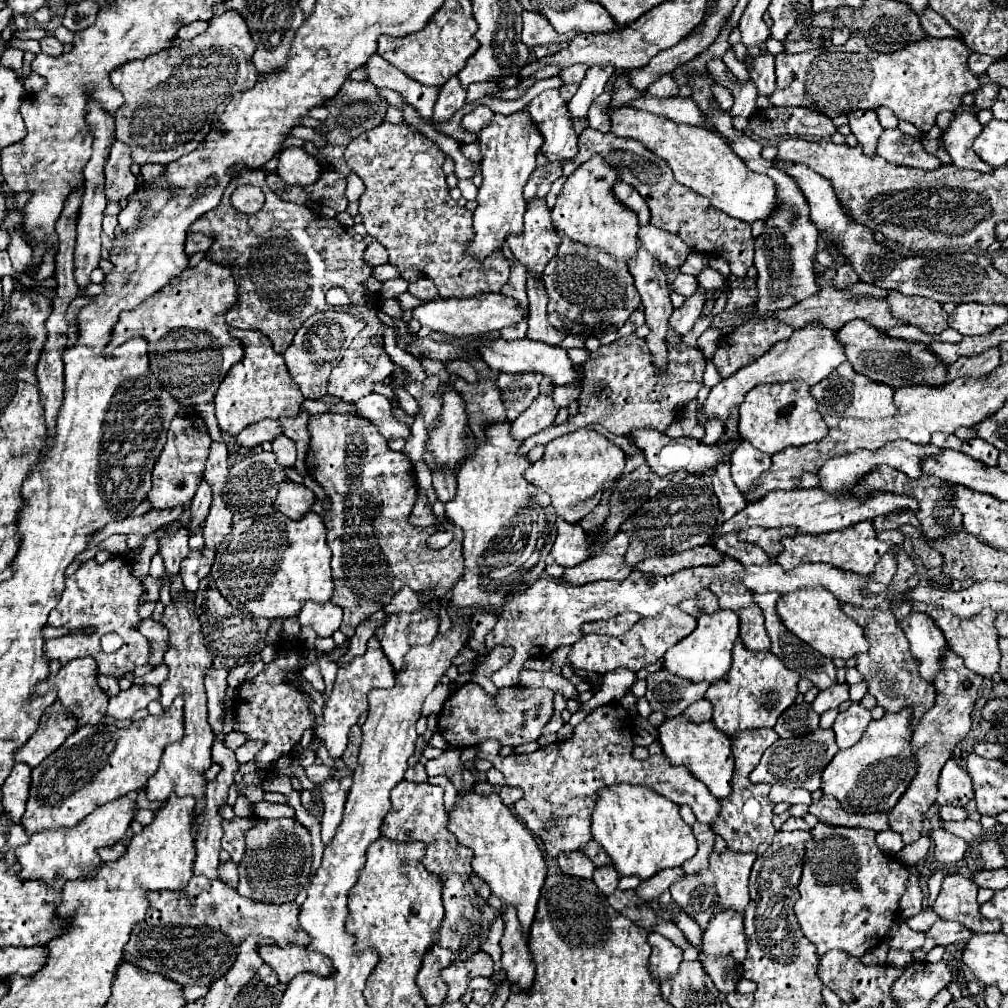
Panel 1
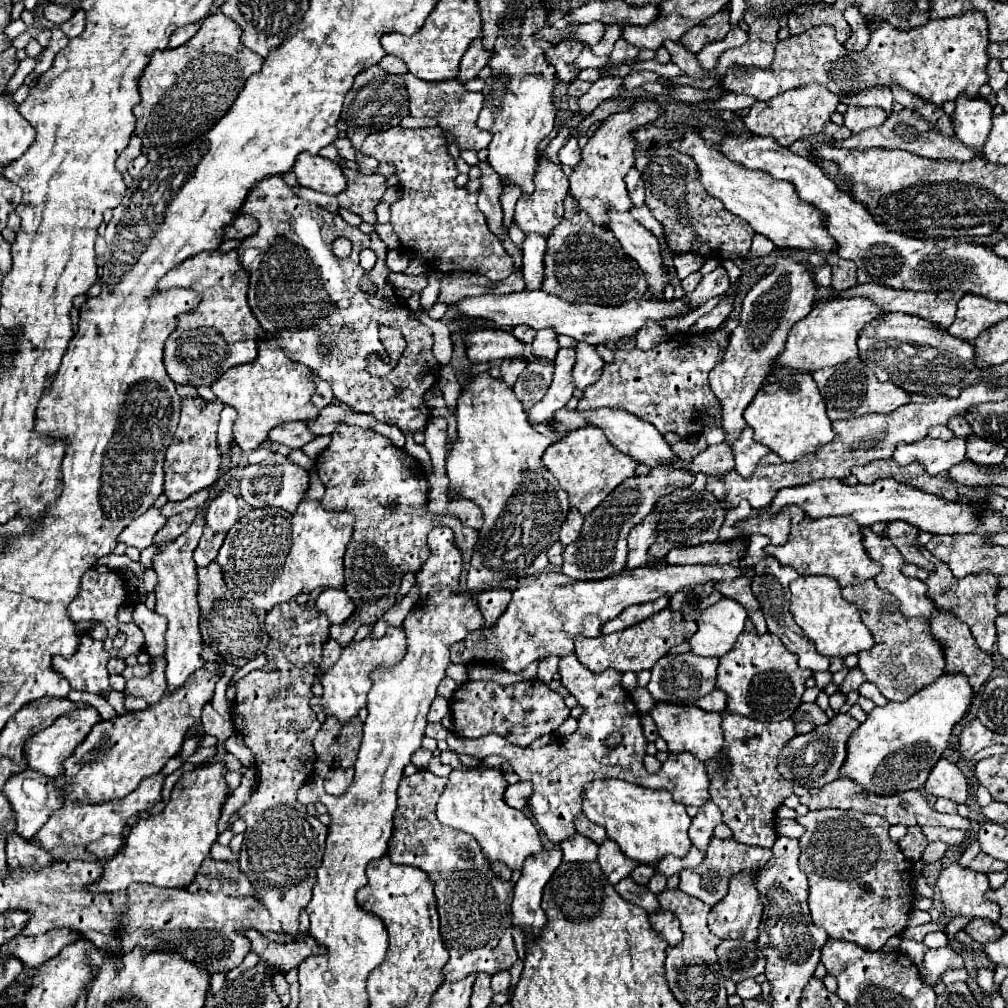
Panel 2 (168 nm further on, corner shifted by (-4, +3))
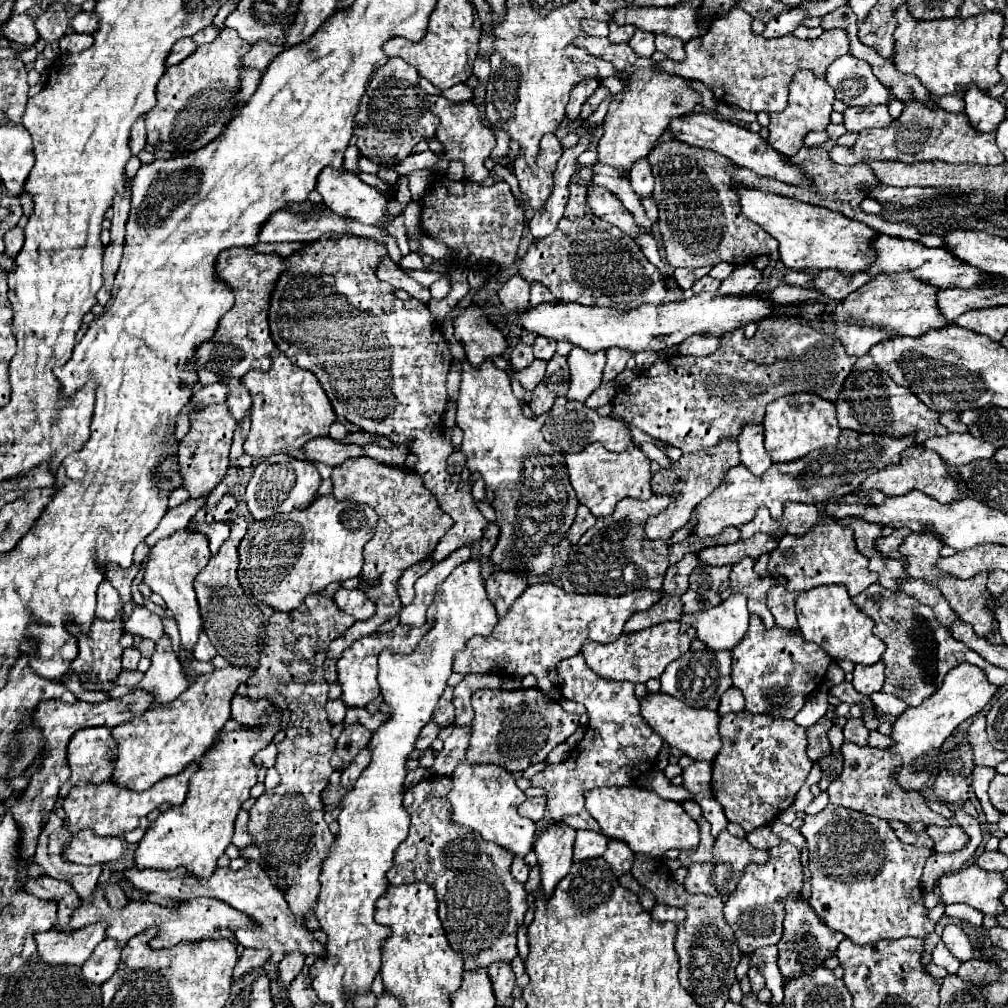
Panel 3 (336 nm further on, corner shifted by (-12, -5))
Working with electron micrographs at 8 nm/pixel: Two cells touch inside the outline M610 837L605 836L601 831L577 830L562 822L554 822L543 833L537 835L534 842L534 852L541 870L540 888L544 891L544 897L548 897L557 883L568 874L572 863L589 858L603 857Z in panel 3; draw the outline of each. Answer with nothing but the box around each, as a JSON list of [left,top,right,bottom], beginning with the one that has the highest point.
[[534,822,576,897],[573,830,610,861]]

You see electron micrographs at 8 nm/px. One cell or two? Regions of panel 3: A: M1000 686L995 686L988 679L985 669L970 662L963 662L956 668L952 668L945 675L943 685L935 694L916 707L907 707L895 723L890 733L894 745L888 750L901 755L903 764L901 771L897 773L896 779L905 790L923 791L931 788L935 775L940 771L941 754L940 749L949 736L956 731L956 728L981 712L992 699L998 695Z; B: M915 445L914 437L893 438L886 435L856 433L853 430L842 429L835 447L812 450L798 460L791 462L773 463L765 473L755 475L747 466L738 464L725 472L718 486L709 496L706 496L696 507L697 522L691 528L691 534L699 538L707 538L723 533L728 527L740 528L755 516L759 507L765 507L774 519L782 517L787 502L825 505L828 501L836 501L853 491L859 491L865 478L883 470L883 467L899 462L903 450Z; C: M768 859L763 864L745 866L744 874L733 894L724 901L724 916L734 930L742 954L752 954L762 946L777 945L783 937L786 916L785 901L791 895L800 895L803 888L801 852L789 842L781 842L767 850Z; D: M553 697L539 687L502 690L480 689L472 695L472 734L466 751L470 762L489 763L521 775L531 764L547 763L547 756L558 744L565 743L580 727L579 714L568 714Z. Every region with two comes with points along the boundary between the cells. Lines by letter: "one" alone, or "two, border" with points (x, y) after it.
A: one
B: one
C: one
D: one

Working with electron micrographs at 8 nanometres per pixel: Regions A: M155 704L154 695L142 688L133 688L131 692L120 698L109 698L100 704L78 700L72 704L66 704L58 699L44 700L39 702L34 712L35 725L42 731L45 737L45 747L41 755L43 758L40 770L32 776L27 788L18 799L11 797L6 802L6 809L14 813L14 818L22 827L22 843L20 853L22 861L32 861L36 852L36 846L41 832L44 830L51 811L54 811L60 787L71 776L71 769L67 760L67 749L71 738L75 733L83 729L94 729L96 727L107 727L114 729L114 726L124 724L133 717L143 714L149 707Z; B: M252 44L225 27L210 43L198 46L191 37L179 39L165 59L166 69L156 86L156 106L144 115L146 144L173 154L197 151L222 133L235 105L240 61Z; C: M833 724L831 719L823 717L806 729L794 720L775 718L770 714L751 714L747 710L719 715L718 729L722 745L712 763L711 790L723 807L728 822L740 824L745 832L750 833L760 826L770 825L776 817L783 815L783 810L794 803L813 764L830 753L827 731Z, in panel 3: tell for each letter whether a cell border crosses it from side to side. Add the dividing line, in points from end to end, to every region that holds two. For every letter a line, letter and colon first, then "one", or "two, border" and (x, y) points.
A: one
B: two, border (197, 48), (179, 63), (166, 67)
C: two, border (806, 729), (805, 751), (806, 755), (814, 762)

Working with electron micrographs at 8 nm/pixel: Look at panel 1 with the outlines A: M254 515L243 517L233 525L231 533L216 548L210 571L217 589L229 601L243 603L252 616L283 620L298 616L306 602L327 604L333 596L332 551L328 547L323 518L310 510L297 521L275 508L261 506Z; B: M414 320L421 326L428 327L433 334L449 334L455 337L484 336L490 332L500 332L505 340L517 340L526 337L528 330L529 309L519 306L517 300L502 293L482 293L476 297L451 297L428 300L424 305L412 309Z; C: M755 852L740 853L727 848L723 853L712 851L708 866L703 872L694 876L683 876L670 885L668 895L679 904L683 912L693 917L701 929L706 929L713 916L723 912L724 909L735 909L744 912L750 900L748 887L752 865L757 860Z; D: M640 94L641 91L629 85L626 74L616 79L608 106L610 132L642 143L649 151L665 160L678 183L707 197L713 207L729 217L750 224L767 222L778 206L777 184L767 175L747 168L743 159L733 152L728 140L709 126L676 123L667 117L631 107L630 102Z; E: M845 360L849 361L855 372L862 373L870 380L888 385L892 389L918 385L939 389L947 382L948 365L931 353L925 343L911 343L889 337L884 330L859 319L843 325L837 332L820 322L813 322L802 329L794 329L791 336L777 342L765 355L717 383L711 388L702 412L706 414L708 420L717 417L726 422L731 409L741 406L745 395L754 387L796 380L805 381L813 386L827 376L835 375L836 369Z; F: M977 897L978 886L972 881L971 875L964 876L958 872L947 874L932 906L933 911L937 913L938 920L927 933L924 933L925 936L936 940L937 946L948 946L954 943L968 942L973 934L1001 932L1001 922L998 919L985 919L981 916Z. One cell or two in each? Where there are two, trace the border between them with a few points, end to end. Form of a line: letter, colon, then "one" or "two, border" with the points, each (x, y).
A: one
B: two, border (527, 318), (506, 326), (499, 331)
C: one
D: one
E: two, border (836, 332), (835, 336), (842, 344), (846, 359)
F: two, border (938, 919), (954, 920), (974, 933)

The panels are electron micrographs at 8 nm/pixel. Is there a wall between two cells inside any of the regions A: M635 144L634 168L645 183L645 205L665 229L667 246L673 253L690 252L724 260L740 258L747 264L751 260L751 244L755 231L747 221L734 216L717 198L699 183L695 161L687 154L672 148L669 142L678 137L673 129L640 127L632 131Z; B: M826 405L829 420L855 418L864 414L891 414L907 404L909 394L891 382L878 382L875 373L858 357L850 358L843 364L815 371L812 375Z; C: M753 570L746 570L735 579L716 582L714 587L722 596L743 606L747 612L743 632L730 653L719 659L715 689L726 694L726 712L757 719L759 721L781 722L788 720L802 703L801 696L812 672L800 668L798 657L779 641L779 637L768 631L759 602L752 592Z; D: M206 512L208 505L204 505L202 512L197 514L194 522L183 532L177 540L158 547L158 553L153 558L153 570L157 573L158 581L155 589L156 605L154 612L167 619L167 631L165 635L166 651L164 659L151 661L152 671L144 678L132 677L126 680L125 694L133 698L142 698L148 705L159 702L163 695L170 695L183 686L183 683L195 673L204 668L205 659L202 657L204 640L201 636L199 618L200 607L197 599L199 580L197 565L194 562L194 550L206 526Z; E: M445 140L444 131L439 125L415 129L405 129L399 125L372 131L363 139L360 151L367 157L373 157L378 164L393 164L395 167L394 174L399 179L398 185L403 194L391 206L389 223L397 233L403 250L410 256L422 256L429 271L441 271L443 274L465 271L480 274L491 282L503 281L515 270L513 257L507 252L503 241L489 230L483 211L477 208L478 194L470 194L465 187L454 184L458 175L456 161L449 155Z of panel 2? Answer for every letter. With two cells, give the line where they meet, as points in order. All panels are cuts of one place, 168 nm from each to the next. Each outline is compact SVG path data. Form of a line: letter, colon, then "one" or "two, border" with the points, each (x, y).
A: one
B: one
C: two, border (748, 618), (757, 633), (762, 635), (767, 631)
D: two, border (164, 658), (165, 676), (166, 694)
E: one

